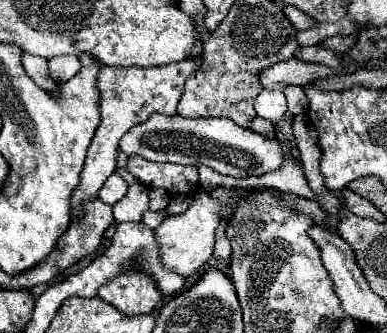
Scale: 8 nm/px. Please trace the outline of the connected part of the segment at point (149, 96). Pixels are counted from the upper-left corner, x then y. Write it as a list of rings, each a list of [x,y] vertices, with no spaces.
[[[185,59],[181,63],[169,63],[153,69],[141,69],[141,67],[101,67],[101,73],[97,77],[97,87],[101,89],[101,127],[97,129],[89,151],[85,159],[85,167],[81,171],[81,183],[71,193],[71,217],[77,219],[77,215],[83,211],[81,207],[89,201],[93,201],[99,195],[99,189],[107,181],[107,177],[117,169],[117,147],[123,133],[127,133],[133,125],[143,123],[149,119],[151,113],[161,113],[167,117],[173,117],[177,111],[173,111],[179,103],[179,97],[183,95],[183,83],[185,79],[199,69],[201,59]]]

